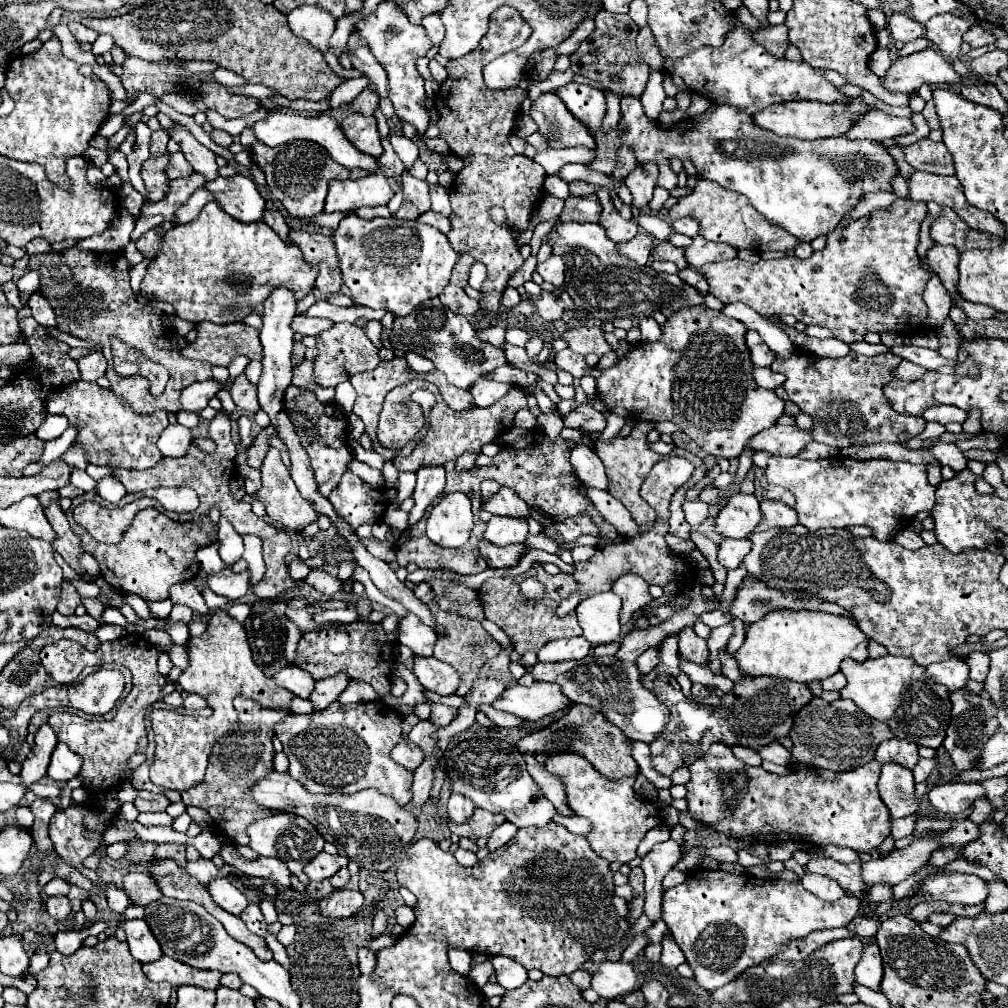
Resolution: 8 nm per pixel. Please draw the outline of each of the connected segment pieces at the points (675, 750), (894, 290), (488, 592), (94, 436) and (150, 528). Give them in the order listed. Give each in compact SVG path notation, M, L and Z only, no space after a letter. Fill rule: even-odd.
M657 675L655 697L669 707L669 723L659 733L659 739L649 745L651 759L655 759L655 769L669 777L675 769L689 767L695 759L705 755L713 743L725 743L727 747L741 745L759 751L761 747L787 737L795 713L813 699L813 693L805 683L765 675L743 675L733 685L733 691L723 697L709 699L709 703L695 703L681 693L681 687L673 675Z
M895 199L891 209L881 209L847 227L837 227L827 237L827 247L809 259L781 257L747 263L741 259L707 263L698 272L709 283L709 293L721 303L741 301L761 315L793 315L805 325L831 329L845 343L863 341L865 333L893 331L913 335L927 325L923 291L929 273L919 267L919 225L925 219L923 201Z
M536 562L527 573L523 573L519 577L493 577L481 585L481 595L483 595L483 603L485 603L485 617L505 631L505 635L515 643L515 651L521 655L525 651L537 653L545 643L549 643L553 639L581 635L581 627L577 625L575 617L563 617L563 619L555 617L555 609L557 609L559 601L569 597L573 591L575 591L575 579L571 575L567 575L567 573L549 575L543 571L543 565L540 562ZM525 577L537 577L543 583L545 595L541 599L527 601L525 597L521 597L519 583Z
M77 381L61 391L55 391L49 395L47 411L51 415L65 415L69 419L69 425L77 429L73 445L83 447L87 461L93 465L113 465L143 471L157 465L157 461L163 457L163 453L157 449L157 439L169 425L168 413L160 410L161 415L135 415L133 409L127 407L125 399L117 397L111 389L99 387L97 383Z
M71 509L67 510L66 517L73 531L81 537L83 549L99 561L103 579L115 589L121 589L123 593L135 593L145 601L163 601L169 597L171 585L195 579L199 573L195 553L201 547L217 541L217 525L209 519L209 515L179 523L157 509L143 509L137 513L133 527L129 527L129 547L101 545L89 533L77 529Z

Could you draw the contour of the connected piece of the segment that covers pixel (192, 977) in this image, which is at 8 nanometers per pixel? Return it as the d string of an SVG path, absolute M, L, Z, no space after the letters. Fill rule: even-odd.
M165 955L161 959L157 959L157 961L145 963L143 965L143 973L151 981L167 981L173 987L179 987L179 985L197 985L197 987L213 989L213 991L219 987L219 979L221 979L219 971L193 969L193 967L189 967L185 963L179 963L175 959L169 959Z

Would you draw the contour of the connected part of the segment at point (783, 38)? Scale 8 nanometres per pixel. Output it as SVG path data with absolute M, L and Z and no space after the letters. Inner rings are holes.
M771 25L767 27L765 31L757 31L753 35L753 41L763 45L773 57L777 59L783 59L785 57L785 51L787 51L787 45L789 45L789 39L787 39L787 27L785 25Z

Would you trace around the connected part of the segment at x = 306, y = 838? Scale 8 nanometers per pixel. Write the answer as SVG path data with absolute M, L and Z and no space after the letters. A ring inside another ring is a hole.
M281 813L281 815L271 815L265 819L259 819L247 827L247 835L251 839L249 847L257 851L263 857L277 857L287 863L287 867L299 875L299 879L307 885L309 879L303 875L305 863L315 859L323 851L323 837L317 833L317 829L303 817L293 815L293 813ZM293 863L293 865L291 865Z

